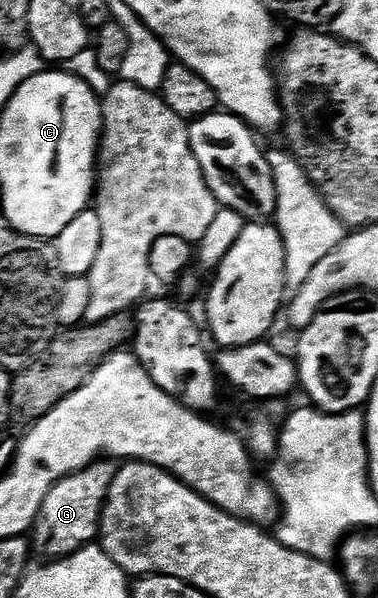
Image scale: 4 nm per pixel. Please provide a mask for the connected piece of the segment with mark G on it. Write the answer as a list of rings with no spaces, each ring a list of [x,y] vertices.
[[[99,459],[92,462],[87,469],[70,473],[60,479],[52,487],[52,491],[44,495],[44,503],[32,526],[32,549],[37,556],[38,553],[42,556],[39,558],[67,557],[99,540],[102,508],[112,487],[112,479],[117,473],[118,465],[113,460]]]

